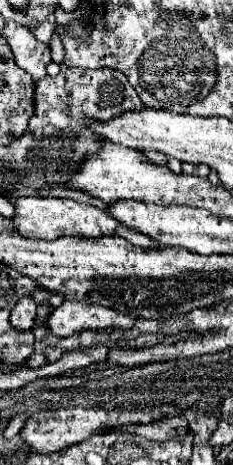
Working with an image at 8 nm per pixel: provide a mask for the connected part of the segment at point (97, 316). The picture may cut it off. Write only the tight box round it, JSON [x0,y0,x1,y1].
[47,301,135,337]

